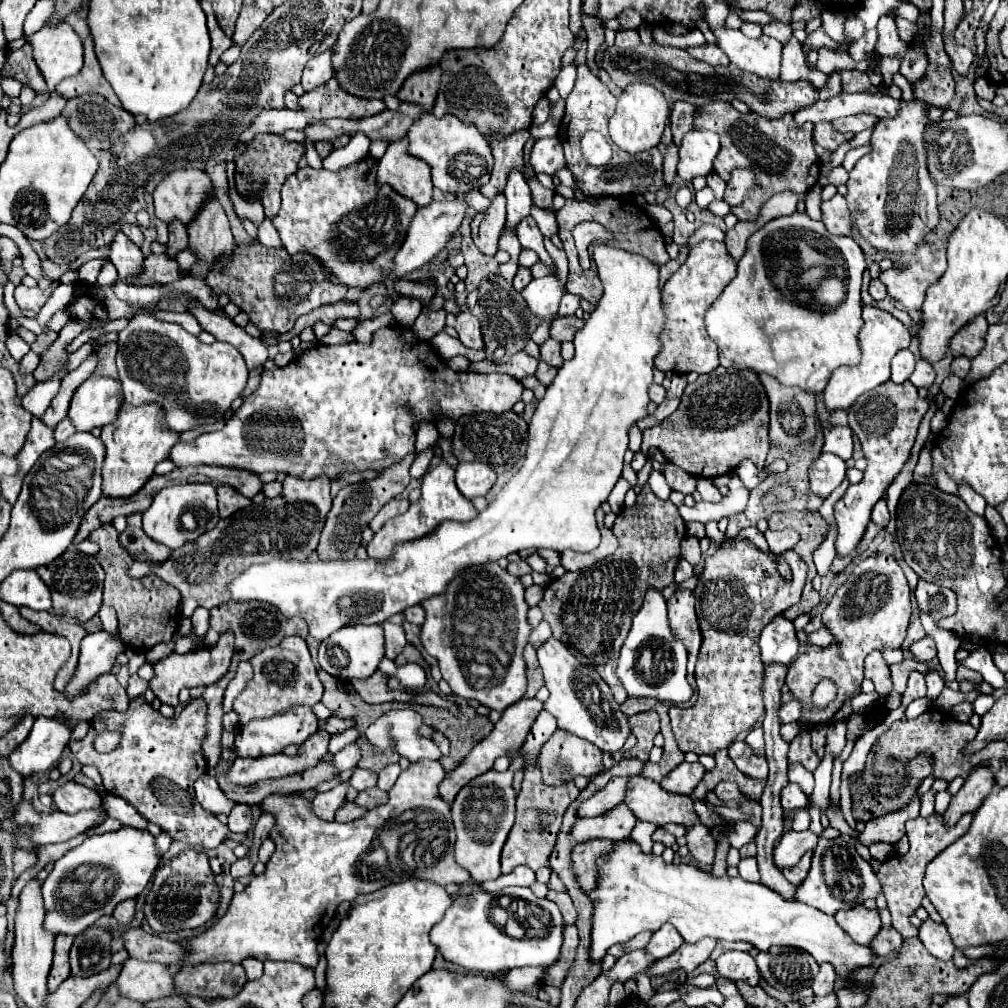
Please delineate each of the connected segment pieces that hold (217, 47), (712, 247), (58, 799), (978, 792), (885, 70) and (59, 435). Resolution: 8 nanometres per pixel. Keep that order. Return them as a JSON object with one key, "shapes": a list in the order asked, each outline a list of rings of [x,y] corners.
{"shapes":[[[[201,1],[201,7],[203,7],[205,15],[207,15],[207,27],[209,27],[209,35],[211,35],[209,65],[217,65],[217,63],[219,63],[219,55],[221,55],[223,51],[227,51],[227,49],[233,45],[233,41],[231,41],[225,33],[221,33],[221,29],[219,29],[219,25],[217,25],[217,19],[215,19],[215,13],[213,13],[211,5],[209,5],[207,1]]],[[[701,241],[689,251],[687,261],[677,273],[669,277],[663,287],[665,301],[665,329],[661,333],[661,353],[655,357],[655,367],[675,373],[711,373],[719,365],[719,351],[715,341],[707,335],[703,315],[707,307],[723,293],[725,285],[735,277],[737,263],[727,255],[719,241]]],[[[75,781],[65,783],[53,793],[53,801],[57,803],[59,811],[63,813],[77,813],[83,809],[99,809],[101,807],[101,797],[95,789],[87,789]]],[[[989,767],[973,769],[973,773],[969,773],[959,793],[951,799],[949,809],[943,815],[945,825],[953,827],[961,819],[961,815],[975,813],[993,787],[995,787],[995,781],[993,781],[993,771]]],[[[881,57],[879,59],[879,69],[883,73],[885,85],[891,85],[891,77],[899,71],[899,65],[901,65],[901,59],[897,59],[897,57]]],[[[65,417],[65,419],[55,427],[53,437],[55,437],[55,441],[65,441],[65,439],[69,439],[73,433],[75,433],[75,427],[73,427],[71,421]]]]}

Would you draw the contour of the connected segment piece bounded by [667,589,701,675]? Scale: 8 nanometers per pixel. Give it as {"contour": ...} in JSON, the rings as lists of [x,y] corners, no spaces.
{"contour":[[[679,589],[669,601],[669,625],[673,633],[677,633],[677,639],[683,641],[687,653],[689,653],[689,675],[695,671],[695,661],[701,645],[701,631],[695,615],[695,595],[691,589]]]}

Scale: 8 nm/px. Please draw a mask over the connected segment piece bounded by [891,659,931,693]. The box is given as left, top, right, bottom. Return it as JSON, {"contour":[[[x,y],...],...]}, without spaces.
{"contour":[[[903,659],[901,663],[891,665],[891,677],[893,677],[895,691],[899,691],[899,693],[905,691],[911,671],[919,671],[921,675],[925,675],[925,673],[929,673],[929,669],[931,667],[927,663],[921,663],[921,661],[915,661],[915,659]]]}

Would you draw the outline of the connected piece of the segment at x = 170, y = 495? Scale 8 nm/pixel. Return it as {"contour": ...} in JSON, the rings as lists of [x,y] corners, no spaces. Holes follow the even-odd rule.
{"contour":[[[191,483],[191,485],[175,485],[175,487],[165,487],[161,489],[151,507],[143,513],[143,529],[149,537],[153,537],[153,541],[169,545],[171,549],[177,549],[181,545],[185,545],[187,541],[195,541],[199,535],[203,535],[205,531],[213,529],[219,523],[219,513],[217,513],[217,495],[215,495],[215,487],[209,483]],[[185,511],[191,511],[195,515],[197,527],[195,531],[187,531],[181,527],[181,515]]]}

